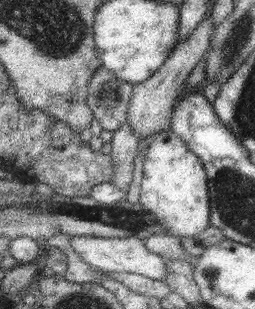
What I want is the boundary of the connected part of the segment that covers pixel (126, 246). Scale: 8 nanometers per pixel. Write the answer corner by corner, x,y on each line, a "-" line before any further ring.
73,236
70,239
70,245
85,264
89,264
102,272
132,273
159,281
162,281
166,276
165,259
152,251
148,251
143,245
143,240
133,236
124,238

